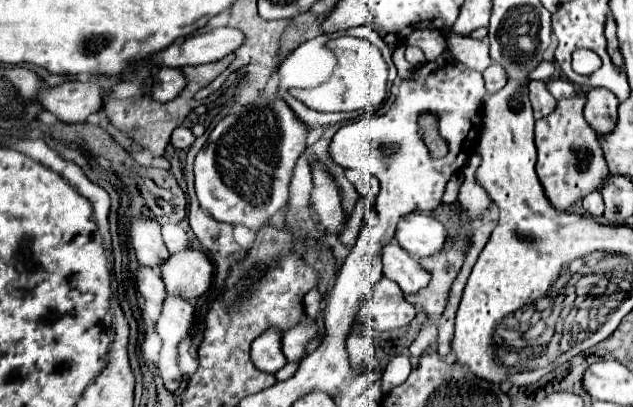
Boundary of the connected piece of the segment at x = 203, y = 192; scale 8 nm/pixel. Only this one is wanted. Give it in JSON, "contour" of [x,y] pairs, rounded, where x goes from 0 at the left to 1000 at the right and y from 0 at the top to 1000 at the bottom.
{"contour":[[[409,229],[400,258],[387,263],[378,283],[352,287],[340,317],[330,327],[327,351],[308,386],[308,474],[314,504],[340,538],[365,548],[365,553],[387,553],[393,563],[415,558],[431,523],[447,514],[457,489],[457,445],[463,430],[463,410],[472,381],[482,371],[488,312],[460,273],[460,263],[441,238],[425,238]]]}

